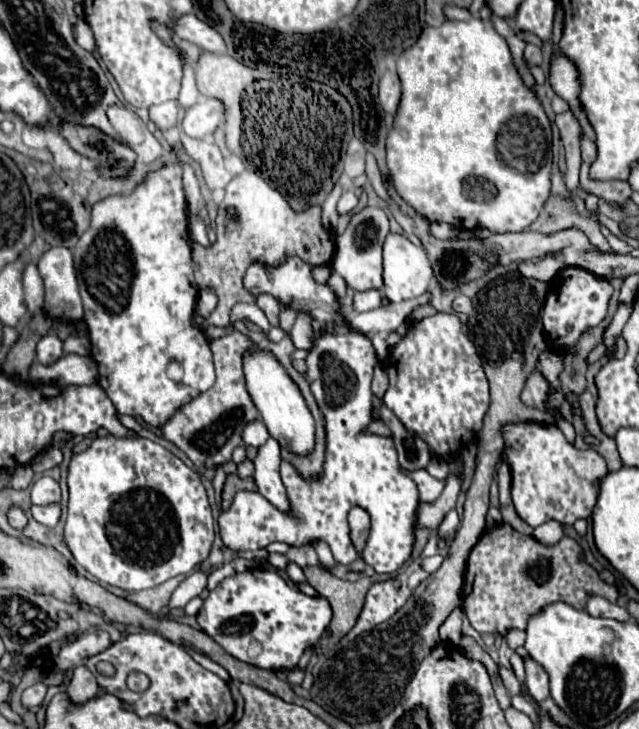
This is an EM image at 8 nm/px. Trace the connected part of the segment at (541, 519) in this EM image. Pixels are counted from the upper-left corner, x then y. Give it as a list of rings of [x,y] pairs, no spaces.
[[[515,423],[515,425],[505,425],[503,429],[505,435],[505,459],[511,467],[511,497],[517,515],[531,525],[533,529],[555,519],[563,527],[573,525],[577,519],[587,519],[595,507],[597,501],[597,481],[605,477],[607,473],[607,463],[605,459],[593,449],[577,449],[569,441],[565,441],[565,435],[557,425],[539,425],[539,423]]]

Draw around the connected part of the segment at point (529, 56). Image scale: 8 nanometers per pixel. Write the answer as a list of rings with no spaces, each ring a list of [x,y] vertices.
[[[527,43],[525,45],[525,59],[529,65],[541,65],[541,47]]]

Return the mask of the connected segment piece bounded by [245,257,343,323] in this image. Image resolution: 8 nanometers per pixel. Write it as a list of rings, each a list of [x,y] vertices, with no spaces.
[[[287,257],[287,261],[281,267],[277,267],[277,269],[253,263],[247,269],[247,275],[245,275],[245,287],[249,291],[253,291],[255,295],[259,295],[259,293],[271,293],[283,305],[291,305],[297,311],[307,311],[319,323],[343,321],[343,317],[339,313],[339,303],[337,303],[333,291],[327,285],[315,283],[313,277],[311,277],[311,267],[305,261],[301,261],[299,257]]]

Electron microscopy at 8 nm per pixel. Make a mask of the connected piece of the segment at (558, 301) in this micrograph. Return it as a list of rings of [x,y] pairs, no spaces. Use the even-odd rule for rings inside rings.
[[[567,267],[559,271],[555,279],[549,283],[549,295],[543,311],[543,327],[547,333],[547,343],[553,349],[569,353],[583,331],[603,321],[609,297],[611,297],[611,285],[607,279],[599,279],[593,273],[579,267]]]

